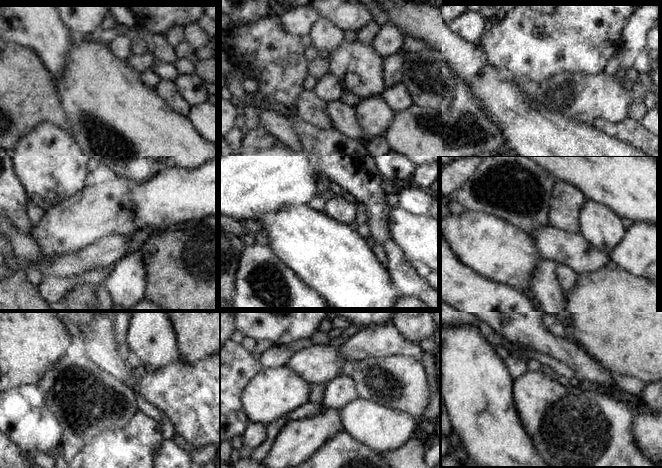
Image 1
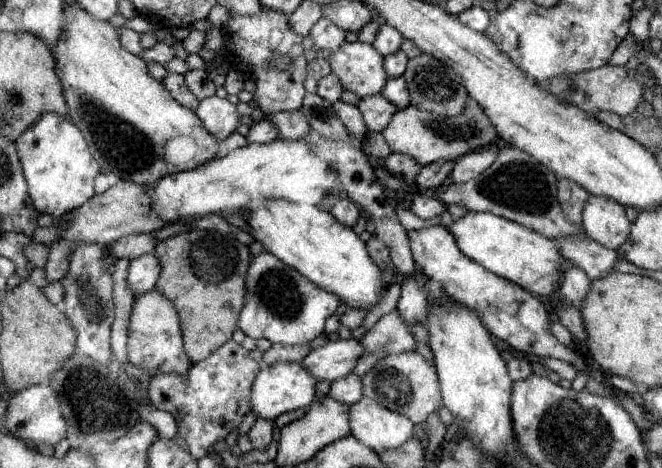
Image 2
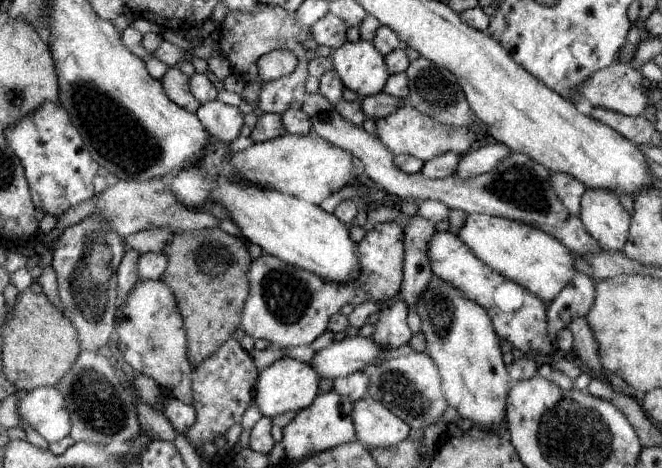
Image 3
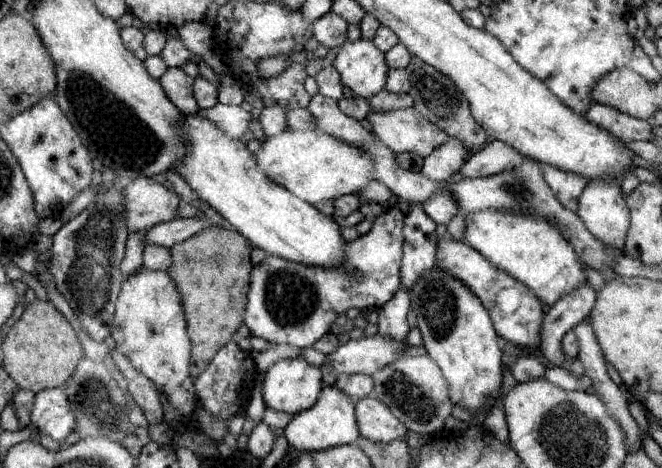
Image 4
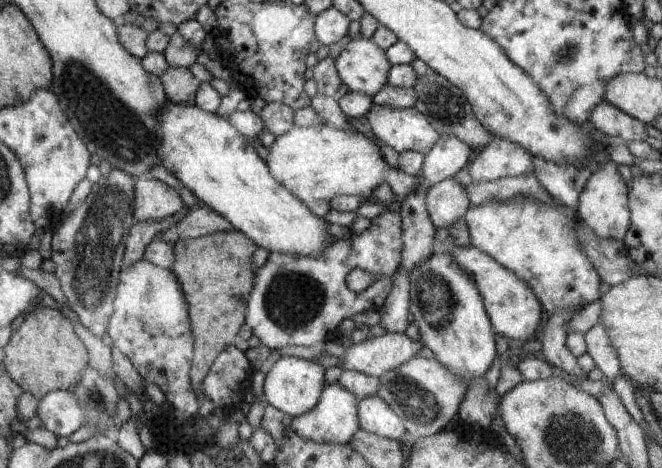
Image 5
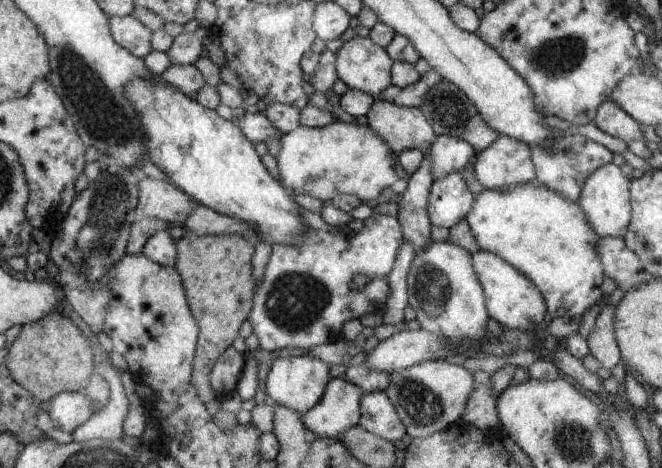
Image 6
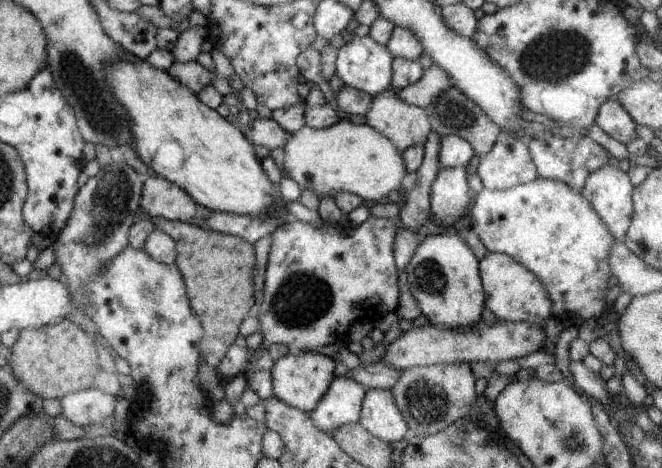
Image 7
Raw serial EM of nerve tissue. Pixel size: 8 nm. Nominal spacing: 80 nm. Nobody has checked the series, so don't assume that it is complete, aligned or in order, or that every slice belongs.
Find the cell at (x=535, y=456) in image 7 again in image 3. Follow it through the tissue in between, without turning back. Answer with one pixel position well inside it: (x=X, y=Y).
(x=570, y=438)

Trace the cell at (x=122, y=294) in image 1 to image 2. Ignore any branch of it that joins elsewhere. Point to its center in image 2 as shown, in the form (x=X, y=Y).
(x=143, y=276)

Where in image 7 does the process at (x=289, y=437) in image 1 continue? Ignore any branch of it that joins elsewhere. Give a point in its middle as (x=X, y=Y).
(x=344, y=405)

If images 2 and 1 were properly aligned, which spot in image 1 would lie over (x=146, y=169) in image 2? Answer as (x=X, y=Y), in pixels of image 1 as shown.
(x=140, y=166)

